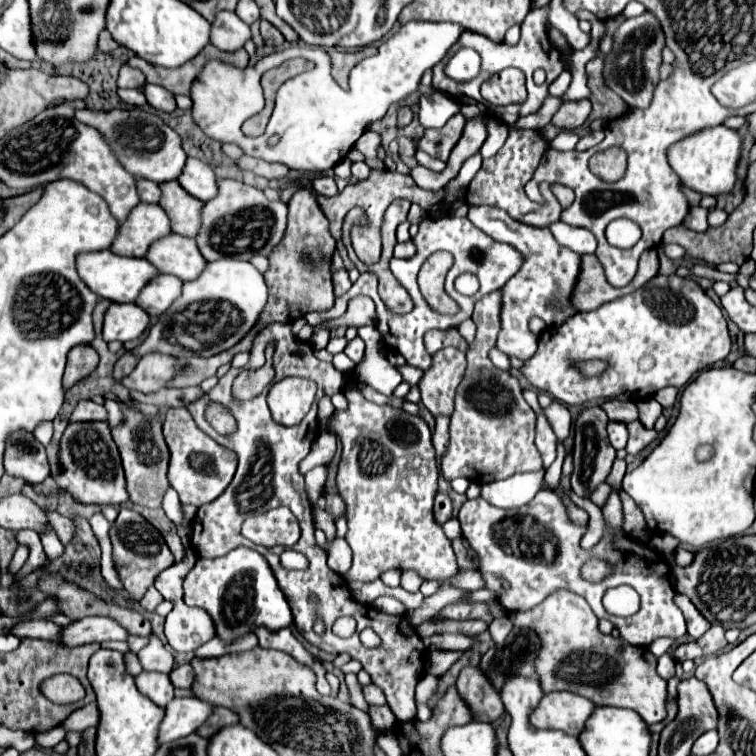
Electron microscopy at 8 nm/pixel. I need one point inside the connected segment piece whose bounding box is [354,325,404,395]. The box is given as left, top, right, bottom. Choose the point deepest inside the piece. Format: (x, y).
(375, 371)

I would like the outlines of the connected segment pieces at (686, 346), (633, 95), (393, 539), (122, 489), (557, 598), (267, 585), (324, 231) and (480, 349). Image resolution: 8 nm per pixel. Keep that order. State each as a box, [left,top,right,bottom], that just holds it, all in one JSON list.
[[522,275,732,405],[604,11,666,109],[330,377,470,627],[34,423,128,505],[508,589,668,725],[184,547,294,645],[256,189,336,333],[440,289,542,483]]

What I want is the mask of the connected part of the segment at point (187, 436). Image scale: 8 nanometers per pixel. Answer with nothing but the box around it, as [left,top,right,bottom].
[164,409,236,505]

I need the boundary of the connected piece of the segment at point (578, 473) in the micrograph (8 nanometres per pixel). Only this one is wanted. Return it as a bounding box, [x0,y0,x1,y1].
[572,407,616,499]

